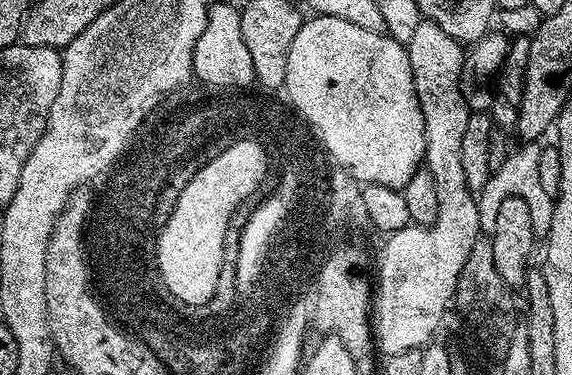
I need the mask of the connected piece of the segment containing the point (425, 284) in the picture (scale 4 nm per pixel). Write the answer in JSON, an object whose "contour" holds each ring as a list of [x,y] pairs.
{"contour":[[[424,19],[420,24],[414,27],[414,33],[410,36],[406,44],[408,50],[408,58],[410,59],[410,67],[414,75],[414,87],[416,88],[416,98],[420,104],[422,111],[422,119],[424,120],[424,161],[426,167],[434,175],[434,183],[438,187],[438,215],[436,222],[432,225],[417,225],[410,223],[405,229],[400,229],[397,233],[391,234],[387,238],[388,241],[384,245],[384,250],[380,253],[380,286],[374,289],[374,312],[370,317],[370,324],[374,330],[374,345],[381,354],[397,353],[398,351],[410,351],[411,349],[420,349],[429,344],[433,340],[432,337],[436,333],[436,328],[440,325],[440,320],[444,317],[444,312],[450,309],[456,296],[456,284],[458,283],[458,275],[462,271],[462,267],[466,263],[466,259],[470,255],[470,251],[474,247],[474,243],[481,236],[479,225],[478,207],[476,206],[477,198],[474,196],[473,190],[469,189],[466,183],[466,175],[460,169],[460,152],[462,151],[462,134],[466,131],[466,119],[468,118],[469,106],[464,106],[466,94],[460,87],[460,78],[463,75],[464,58],[466,49],[461,42],[456,41],[450,35],[446,35],[446,31],[442,31],[442,27],[438,27],[434,22]]]}

